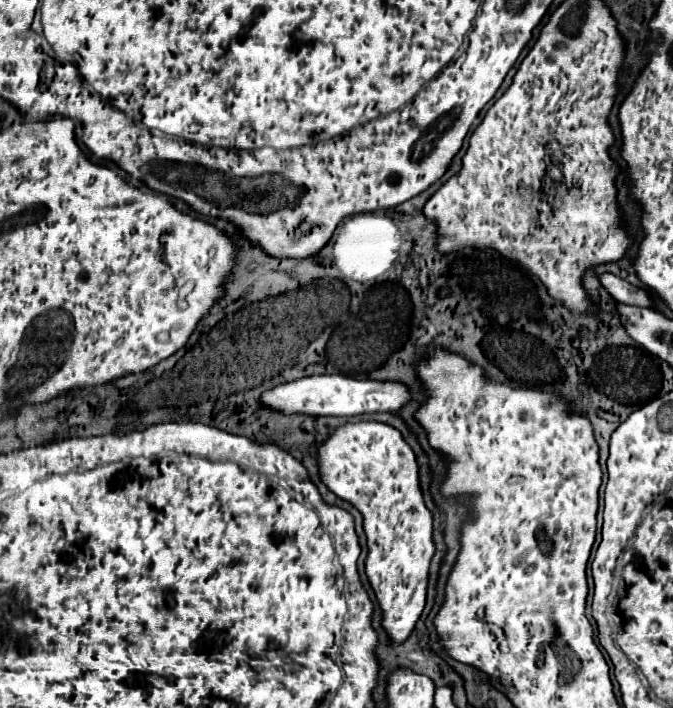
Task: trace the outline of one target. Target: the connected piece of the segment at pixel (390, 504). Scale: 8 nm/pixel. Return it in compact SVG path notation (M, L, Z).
M347 422L319 444L317 466L321 482L333 494L337 494L341 500L351 502L363 514L363 528L369 548L365 558L365 572L383 610L381 626L387 632L391 646L399 646L409 638L415 622L425 608L429 562L435 554L435 544L431 538L433 518L423 502L423 494L419 488L419 468L415 462L415 454L401 438L399 430L395 430L393 426L381 422Z

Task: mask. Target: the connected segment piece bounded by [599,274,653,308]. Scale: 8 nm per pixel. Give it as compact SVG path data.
M599 274L599 282L611 294L611 298L621 304L647 306L647 308L653 306L653 298L643 288L637 288L637 286L625 282L613 274Z

